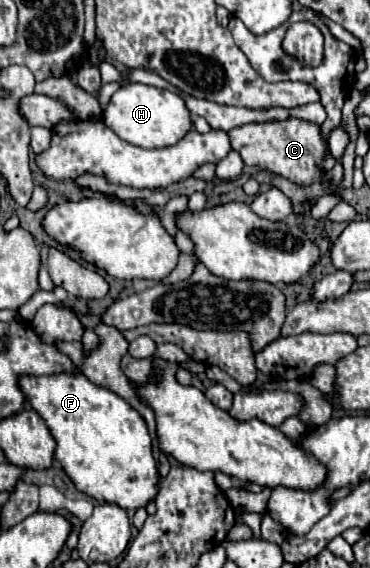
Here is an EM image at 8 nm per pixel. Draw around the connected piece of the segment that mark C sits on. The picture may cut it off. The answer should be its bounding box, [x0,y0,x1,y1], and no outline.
[228,118,332,186]

